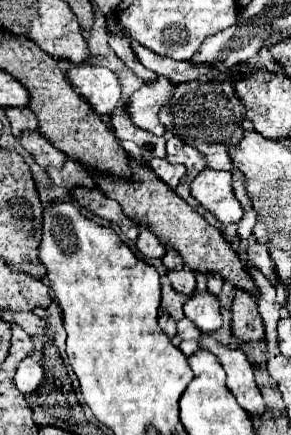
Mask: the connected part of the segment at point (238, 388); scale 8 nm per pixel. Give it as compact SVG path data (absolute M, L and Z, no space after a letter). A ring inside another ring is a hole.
M203 335L199 339L199 347L217 355L219 363L227 373L227 387L235 395L237 403L249 415L253 415L253 419L257 419L265 411L265 401L261 397L259 385L255 383L255 371L247 361L247 355L241 349L231 349L223 345L211 335Z

